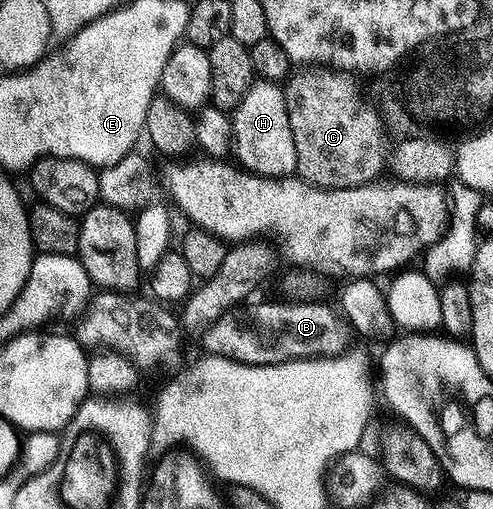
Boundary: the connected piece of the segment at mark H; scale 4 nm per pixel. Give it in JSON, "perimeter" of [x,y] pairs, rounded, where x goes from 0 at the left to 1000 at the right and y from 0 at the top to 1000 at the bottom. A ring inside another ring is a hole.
{"perimeter":[[[521,155],[495,185],[467,228],[471,240],[471,299],[477,316],[505,340],[544,350],[594,344],[602,326],[594,261],[580,220],[576,179],[558,159]]]}

